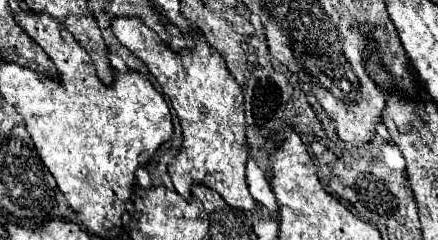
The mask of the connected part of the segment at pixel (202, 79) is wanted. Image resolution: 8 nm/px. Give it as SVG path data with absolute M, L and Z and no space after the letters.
M114 17L110 21L116 39L142 59L148 71L156 77L162 93L168 95L182 127L182 145L174 159L168 163L168 173L174 189L182 197L190 197L190 187L202 183L216 191L230 207L250 211L256 207L248 193L244 165L248 159L244 97L240 85L228 73L222 55L206 43L200 33L194 33L194 47L184 57L176 55L162 43L158 33L148 29L140 17Z

